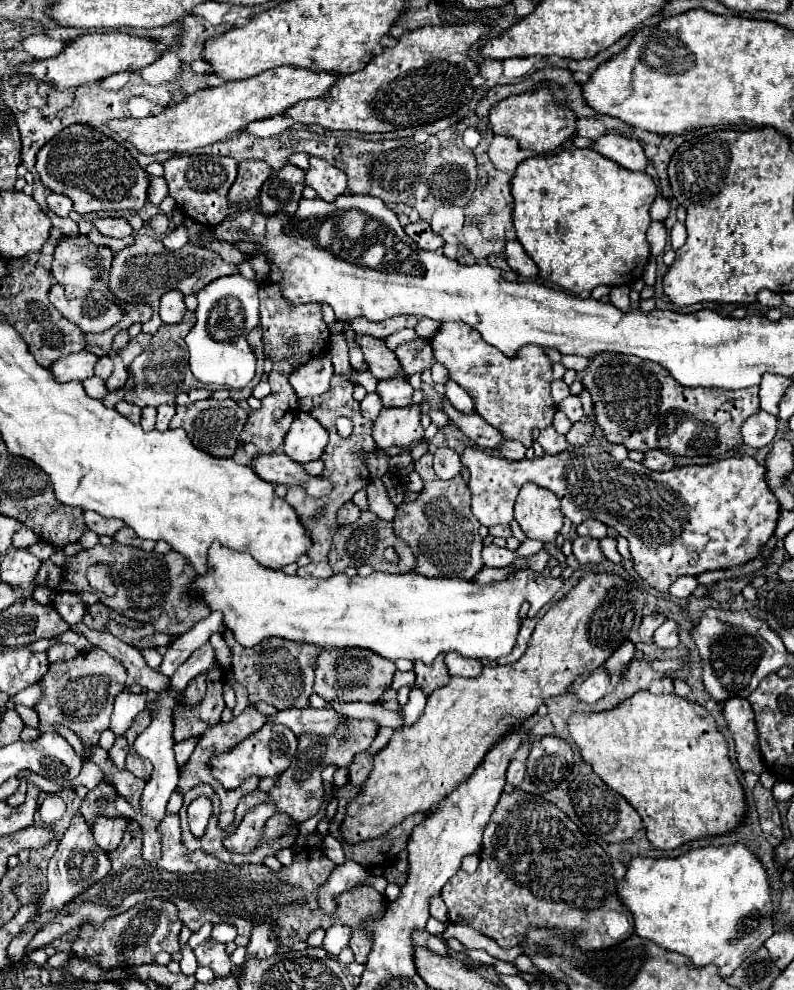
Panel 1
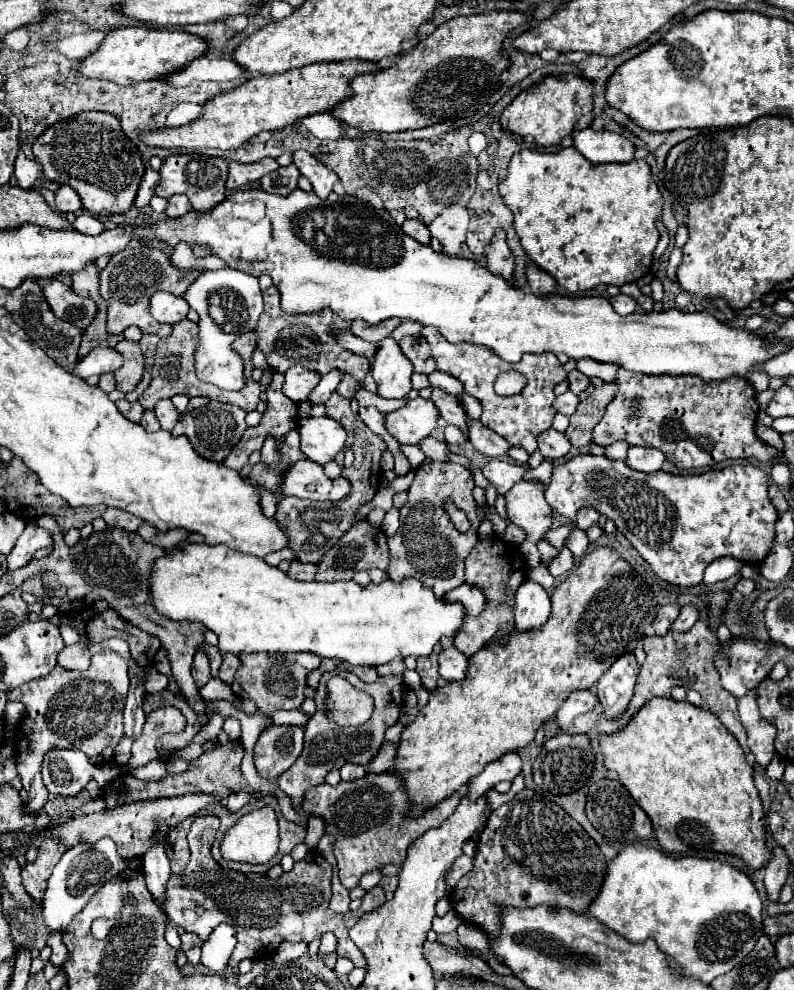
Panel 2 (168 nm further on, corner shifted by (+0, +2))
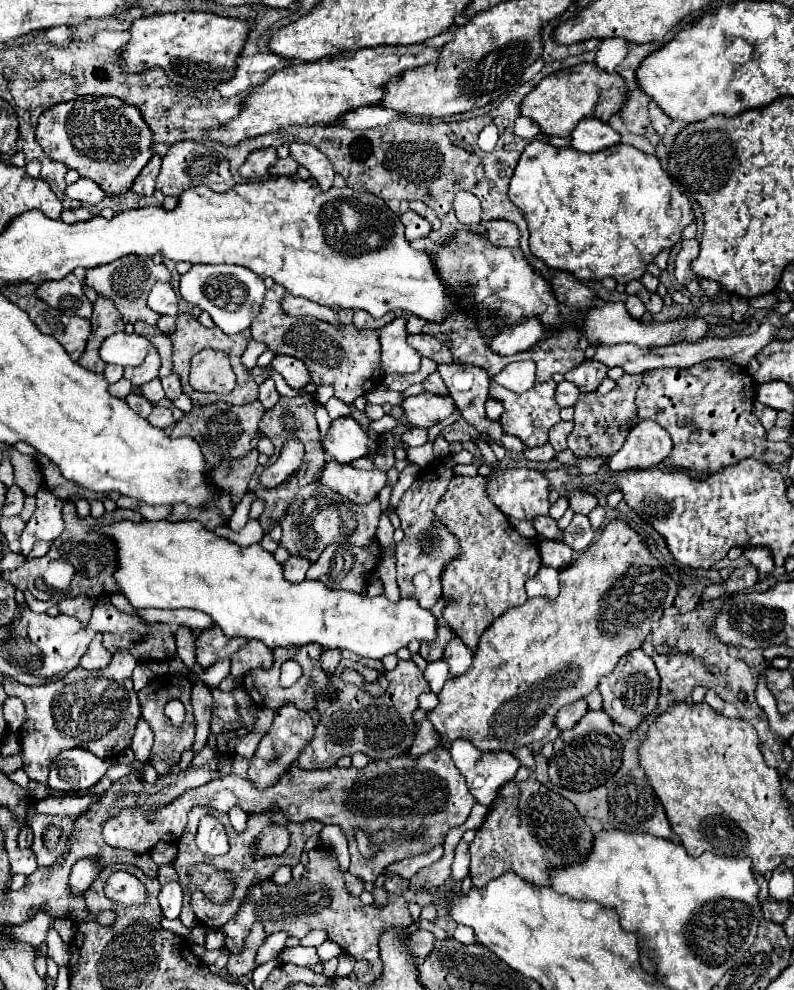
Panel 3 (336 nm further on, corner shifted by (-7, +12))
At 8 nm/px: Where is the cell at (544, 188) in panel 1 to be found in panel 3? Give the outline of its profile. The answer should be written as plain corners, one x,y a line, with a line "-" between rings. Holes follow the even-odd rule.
531,141
511,177
509,199
527,221
531,253
547,267
573,273
581,281
613,277
617,283
629,283
641,279
643,267
663,249
673,249
681,241
683,229
695,221
689,197
673,185
659,159
625,143
597,153
581,153

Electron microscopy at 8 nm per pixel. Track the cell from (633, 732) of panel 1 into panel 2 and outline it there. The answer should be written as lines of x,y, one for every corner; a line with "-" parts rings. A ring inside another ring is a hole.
654,697
628,721
624,729
600,735
600,749
606,769
618,773
618,781
646,811
654,827
654,837
668,853
690,849
734,853
752,869
760,869
770,861
772,853
764,841
764,809
752,781
752,767
746,763
736,737
712,711
700,709
688,701
680,703
668,697

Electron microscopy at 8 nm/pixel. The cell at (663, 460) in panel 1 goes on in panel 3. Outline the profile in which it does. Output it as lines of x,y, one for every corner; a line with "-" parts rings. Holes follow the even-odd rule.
639,421
627,435
623,447
607,461
611,471
649,469
659,465
673,449
669,433
655,421

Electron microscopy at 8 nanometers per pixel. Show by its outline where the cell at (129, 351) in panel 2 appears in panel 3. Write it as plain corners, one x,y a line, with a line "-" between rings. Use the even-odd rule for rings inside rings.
151,345
147,359
139,367
127,367
125,369
125,379
129,379
133,385
145,385
153,379
157,379
157,349

